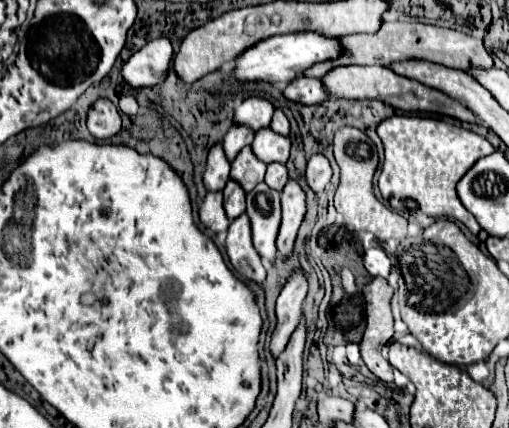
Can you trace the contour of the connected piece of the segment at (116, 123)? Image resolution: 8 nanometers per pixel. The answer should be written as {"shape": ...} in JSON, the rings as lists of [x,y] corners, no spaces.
{"shape":[[[98,99],[88,111],[88,129],[96,139],[110,139],[120,131],[120,113],[110,99]]]}

